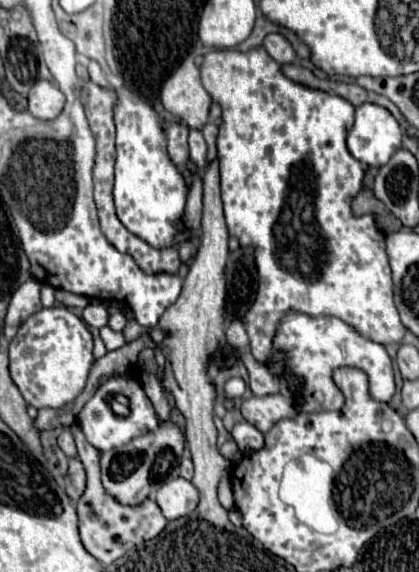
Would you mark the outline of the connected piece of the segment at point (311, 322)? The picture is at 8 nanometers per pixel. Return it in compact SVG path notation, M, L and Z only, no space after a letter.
M290 312L278 328L274 346L284 348L288 352L288 356L290 356L288 368L294 374L298 374L300 378L304 378L304 398L312 400L312 402L308 402L308 406L304 406L306 410L322 412L322 410L340 410L342 408L344 396L332 382L332 372L338 366L356 366L356 368L364 370L370 378L370 396L374 400L388 402L396 392L392 362L390 362L390 356L384 350L384 346L360 336L358 332L354 332L348 324L344 324L338 318L330 318L330 316L310 318L306 314Z

